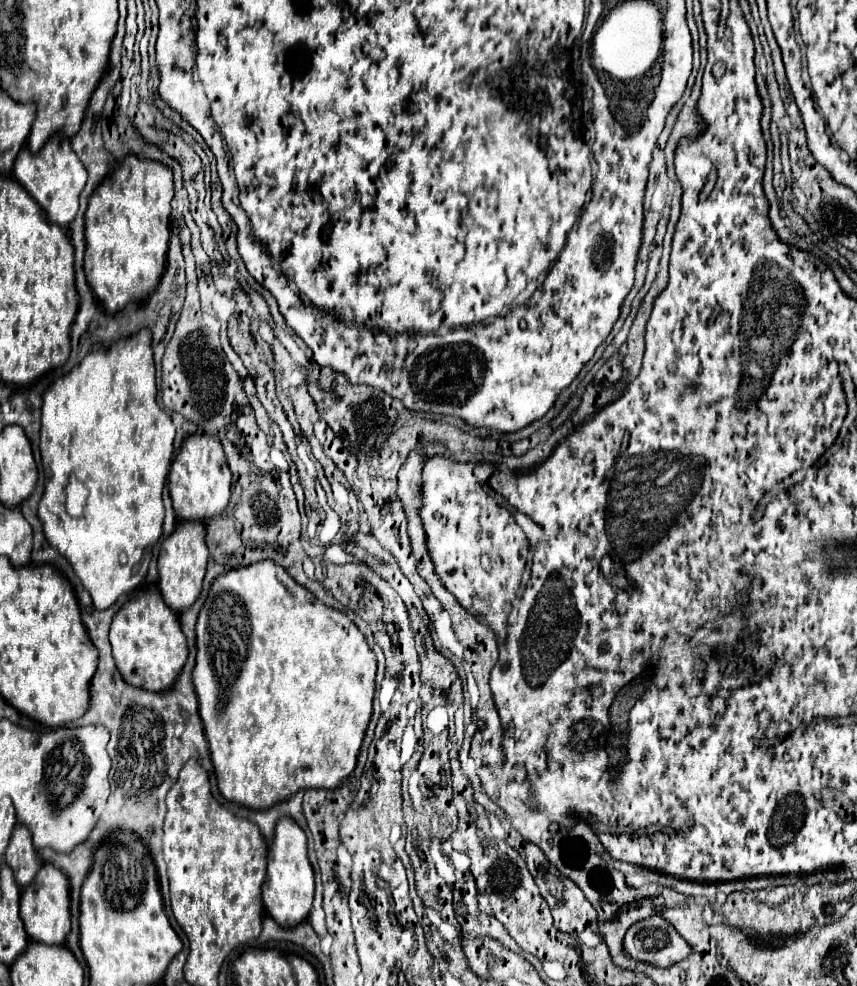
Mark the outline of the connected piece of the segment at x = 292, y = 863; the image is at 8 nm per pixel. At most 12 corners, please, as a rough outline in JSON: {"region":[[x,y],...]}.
{"region":[[280,818],[262,900],[282,928],[304,922],[314,902],[306,834]]}

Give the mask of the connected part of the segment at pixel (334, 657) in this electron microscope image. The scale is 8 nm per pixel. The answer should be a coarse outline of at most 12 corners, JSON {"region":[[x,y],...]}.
{"region":[[274,560],[220,574],[198,710],[226,800],[340,788],[358,626]]}

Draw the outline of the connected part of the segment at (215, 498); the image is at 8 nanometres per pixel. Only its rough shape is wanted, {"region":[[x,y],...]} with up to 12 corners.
{"region":[[190,436],[170,466],[178,520],[206,522],[230,500],[222,444]]}

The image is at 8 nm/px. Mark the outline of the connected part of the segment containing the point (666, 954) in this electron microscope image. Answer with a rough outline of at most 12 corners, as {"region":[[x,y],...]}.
{"region":[[658,914],[632,924],[622,946],[668,968],[692,952]]}

